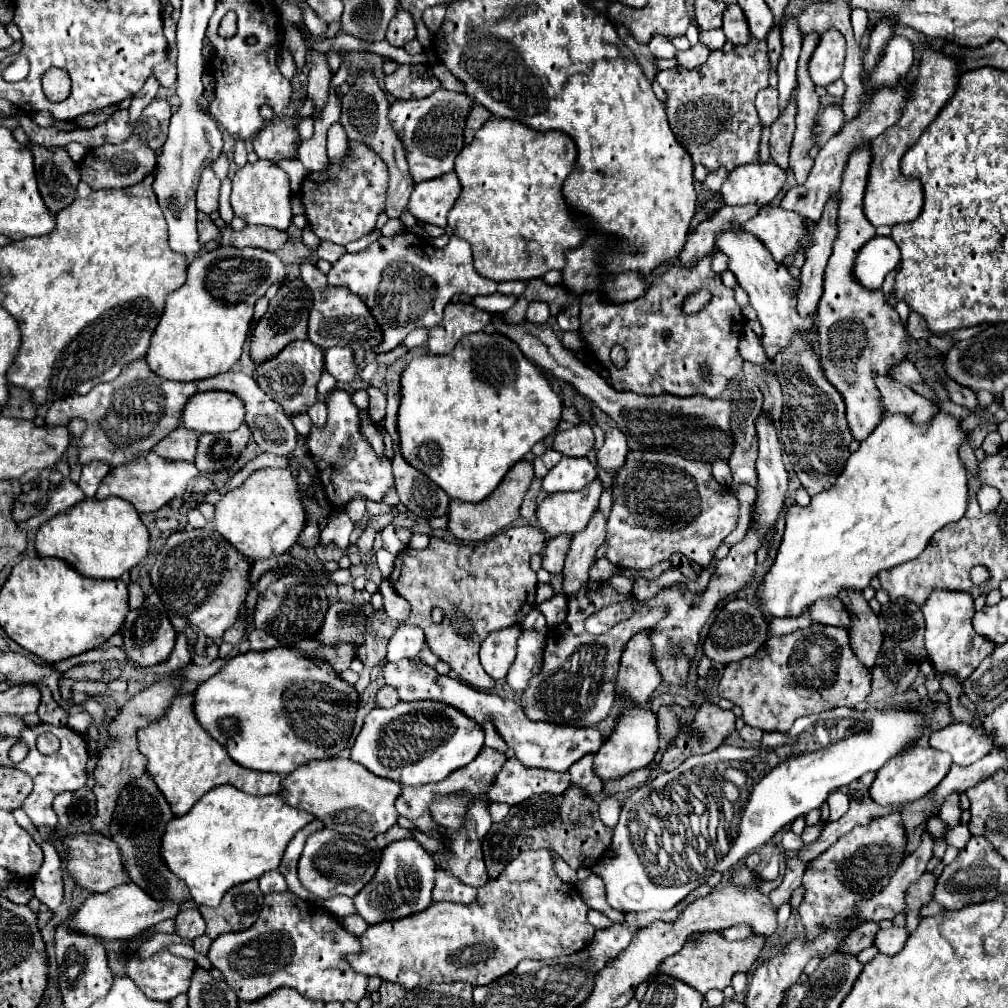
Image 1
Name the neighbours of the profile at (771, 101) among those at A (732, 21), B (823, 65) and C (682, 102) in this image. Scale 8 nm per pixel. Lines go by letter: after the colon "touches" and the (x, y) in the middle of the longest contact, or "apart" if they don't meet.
A: apart
B: apart
C: touches (755, 107)

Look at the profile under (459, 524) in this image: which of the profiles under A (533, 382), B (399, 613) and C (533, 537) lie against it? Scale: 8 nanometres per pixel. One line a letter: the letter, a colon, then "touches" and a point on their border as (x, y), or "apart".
A: touches (492, 492)
B: apart
C: touches (485, 539)

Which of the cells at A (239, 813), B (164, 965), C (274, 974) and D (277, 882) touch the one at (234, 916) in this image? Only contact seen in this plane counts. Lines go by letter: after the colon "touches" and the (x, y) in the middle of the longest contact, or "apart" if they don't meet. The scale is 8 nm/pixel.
A: touches (228, 890)
B: apart
C: touches (246, 928)
D: touches (259, 888)

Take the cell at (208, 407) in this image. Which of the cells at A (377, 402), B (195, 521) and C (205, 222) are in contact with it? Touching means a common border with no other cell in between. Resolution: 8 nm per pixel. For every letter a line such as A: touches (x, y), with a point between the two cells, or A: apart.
A: apart
B: apart
C: apart

